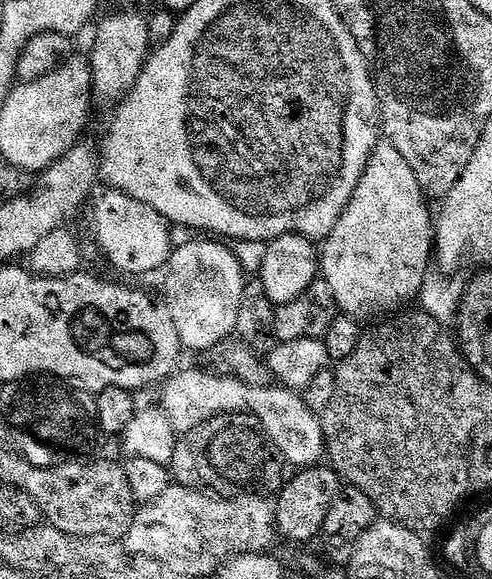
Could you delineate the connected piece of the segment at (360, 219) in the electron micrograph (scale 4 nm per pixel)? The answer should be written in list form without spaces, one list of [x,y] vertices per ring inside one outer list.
[[[383,139],[371,154],[335,228],[325,237],[326,250],[323,249],[320,254],[321,275],[326,284],[332,286],[332,294],[345,315],[361,320],[360,318],[370,318],[377,312],[394,314],[405,309],[409,300],[419,299],[422,284],[428,275],[426,267],[430,264],[430,252],[432,256],[434,250],[432,212],[430,216],[430,208],[425,199],[427,197],[412,166],[404,160],[390,139]]]

